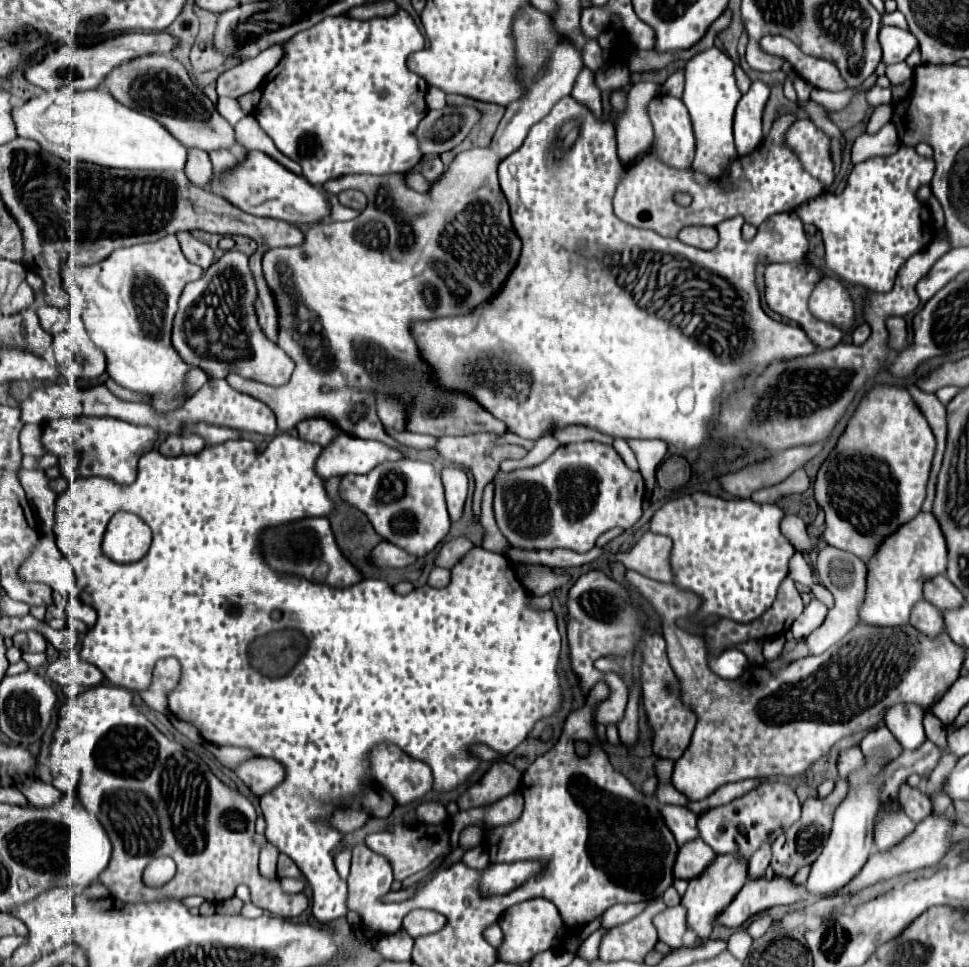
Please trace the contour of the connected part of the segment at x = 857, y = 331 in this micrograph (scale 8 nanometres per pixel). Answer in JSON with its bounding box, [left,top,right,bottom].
[852,323,871,345]

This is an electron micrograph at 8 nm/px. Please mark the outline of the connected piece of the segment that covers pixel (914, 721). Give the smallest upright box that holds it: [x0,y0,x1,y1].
[884,704,926,750]

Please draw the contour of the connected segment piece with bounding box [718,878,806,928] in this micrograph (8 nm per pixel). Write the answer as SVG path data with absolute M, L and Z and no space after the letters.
M774 878L774 880L748 880L738 892L738 896L732 900L730 908L718 918L720 924L728 928L740 928L750 916L772 908L780 904L796 904L804 900L806 894L800 892L798 886L794 886L788 878Z

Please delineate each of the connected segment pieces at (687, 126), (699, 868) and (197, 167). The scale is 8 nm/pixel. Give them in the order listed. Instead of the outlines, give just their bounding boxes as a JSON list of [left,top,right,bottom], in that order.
[[648,96,695,168],[674,840,716,880],[184,150,212,190]]

